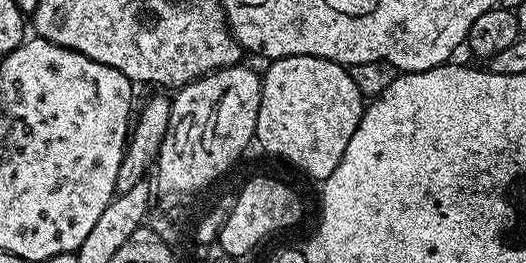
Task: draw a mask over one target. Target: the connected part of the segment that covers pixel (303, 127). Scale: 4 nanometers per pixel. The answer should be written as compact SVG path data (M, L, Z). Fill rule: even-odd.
M285 56L281 60L272 61L268 67L261 76L262 94L256 143L261 143L271 155L290 160L295 167L314 176L317 182L324 182L333 173L335 166L339 166L339 158L343 158L343 150L347 150L347 142L351 142L351 134L355 134L355 126L359 126L361 121L363 97L359 86L351 82L349 68L333 58Z

